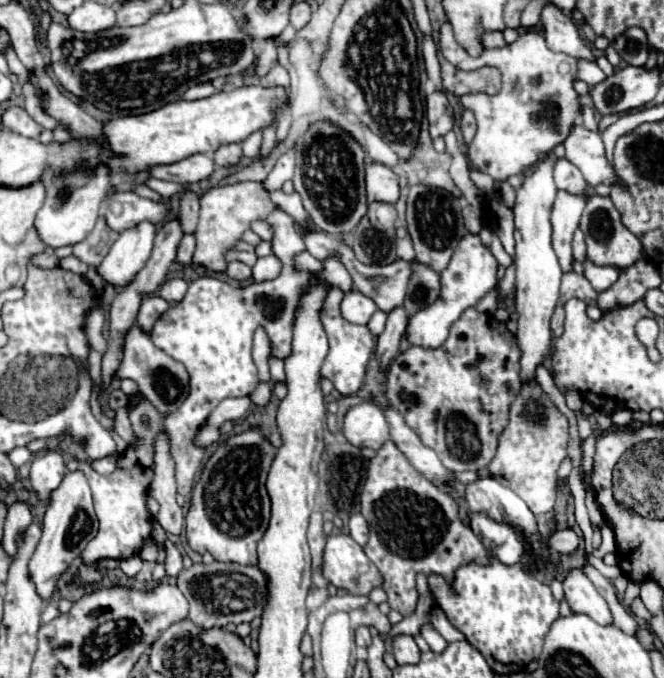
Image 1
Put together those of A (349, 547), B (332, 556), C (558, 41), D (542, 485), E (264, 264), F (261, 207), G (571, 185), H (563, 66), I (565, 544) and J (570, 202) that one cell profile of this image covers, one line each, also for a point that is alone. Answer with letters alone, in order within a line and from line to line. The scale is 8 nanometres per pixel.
A B
C
D
E
F
G
H
I
J

